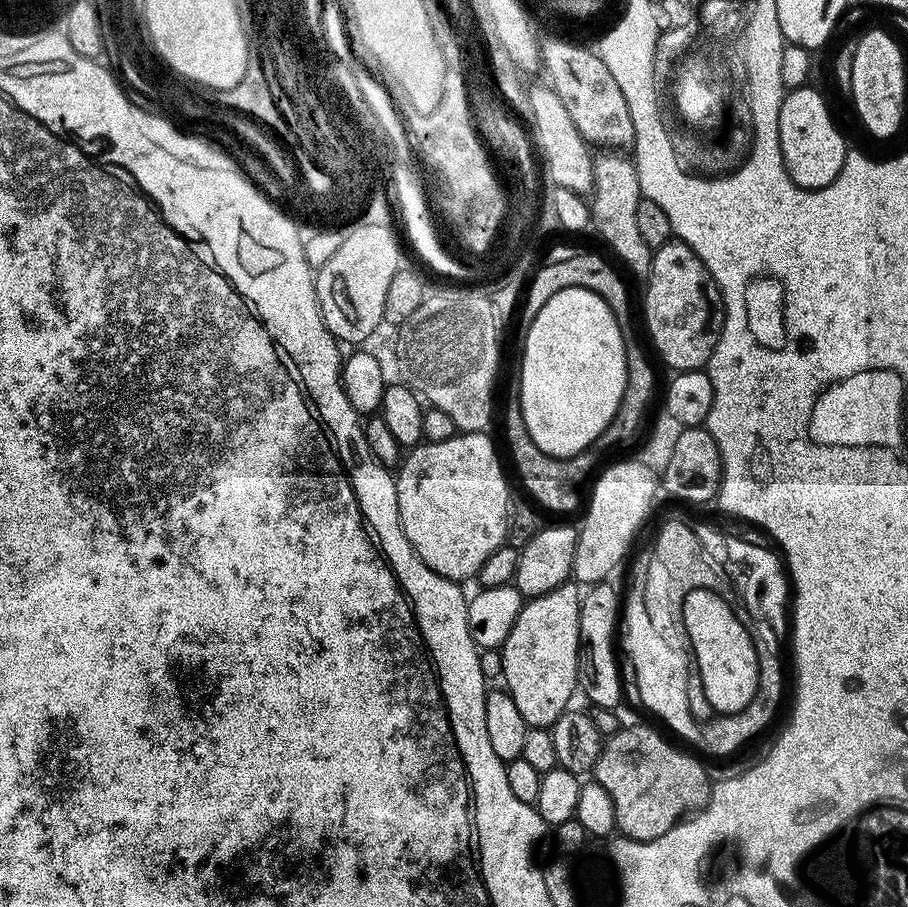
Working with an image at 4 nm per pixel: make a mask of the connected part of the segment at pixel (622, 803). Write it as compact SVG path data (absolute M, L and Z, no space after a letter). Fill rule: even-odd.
M644 724L621 727L618 734L605 739L594 769L594 780L614 802L621 837L638 841L662 838L689 814L703 809L712 795L709 769L668 740Z

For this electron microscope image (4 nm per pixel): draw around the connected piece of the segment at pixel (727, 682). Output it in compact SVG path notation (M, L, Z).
M696 588L686 594L682 606L694 668L716 714L742 711L754 698L759 680L758 662L748 628L736 617L735 610L728 603L725 597L711 592L709 588Z

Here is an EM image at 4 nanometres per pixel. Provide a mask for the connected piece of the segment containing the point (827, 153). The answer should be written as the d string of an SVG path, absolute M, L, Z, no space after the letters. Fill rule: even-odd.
M812 86L791 89L785 95L778 114L778 130L784 168L799 188L825 188L834 182L834 178L838 178L846 155L844 136L832 121L827 102Z

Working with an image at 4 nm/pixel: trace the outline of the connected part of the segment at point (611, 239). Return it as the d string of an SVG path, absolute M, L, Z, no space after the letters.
M604 150L600 153L601 156L597 155L592 161L594 182L590 193L591 227L594 230L596 228L597 234L612 247L611 255L625 269L628 267L630 271L637 272L640 278L647 277L652 265L653 249L648 248L646 242L642 242L642 233L638 231L637 211L642 193L636 165L619 151Z

